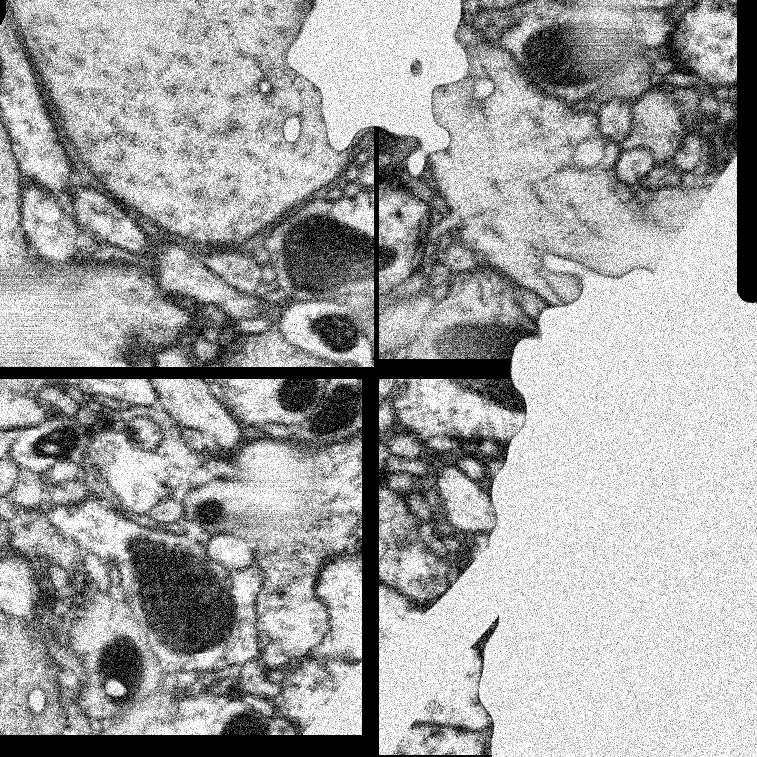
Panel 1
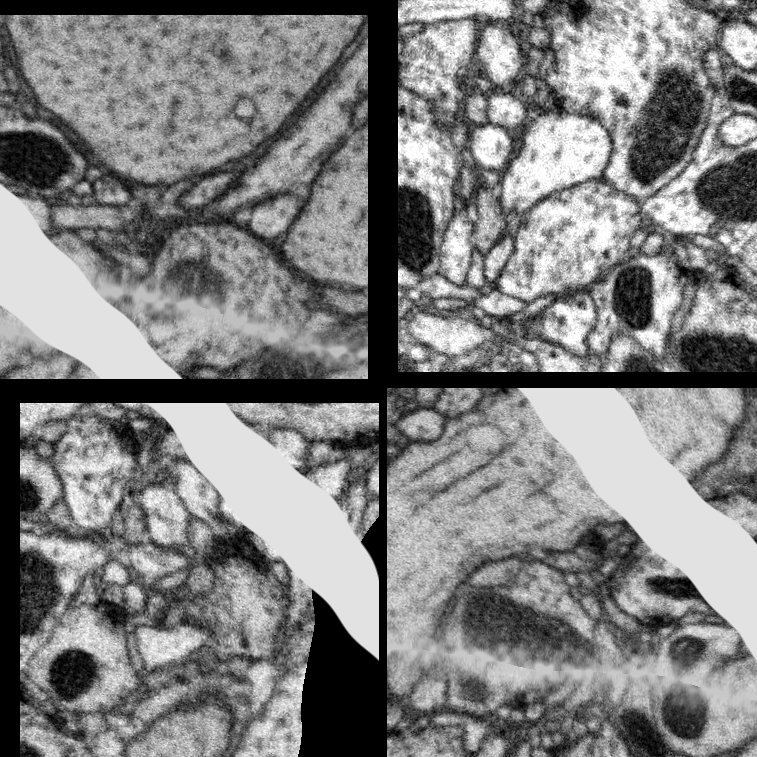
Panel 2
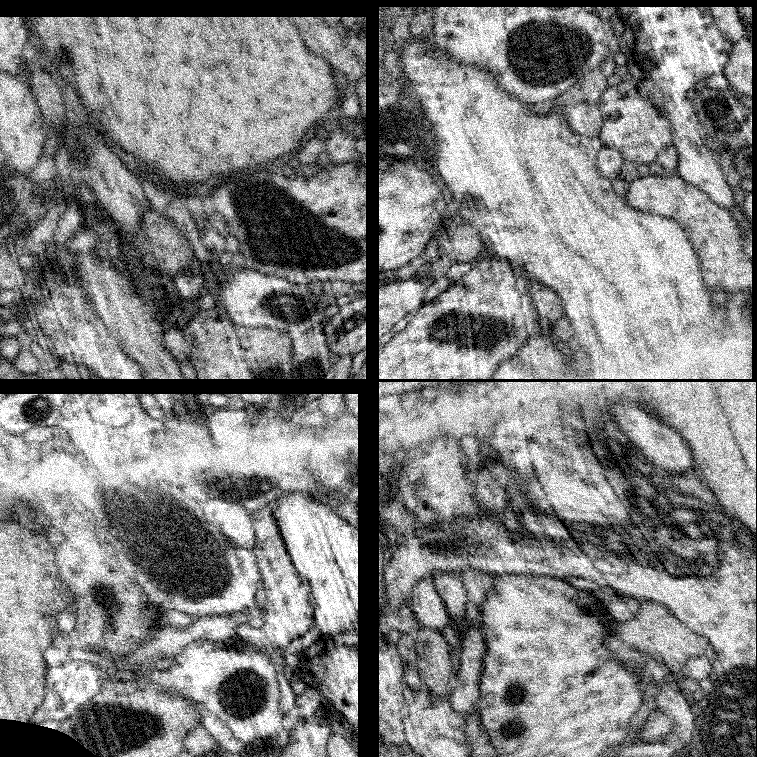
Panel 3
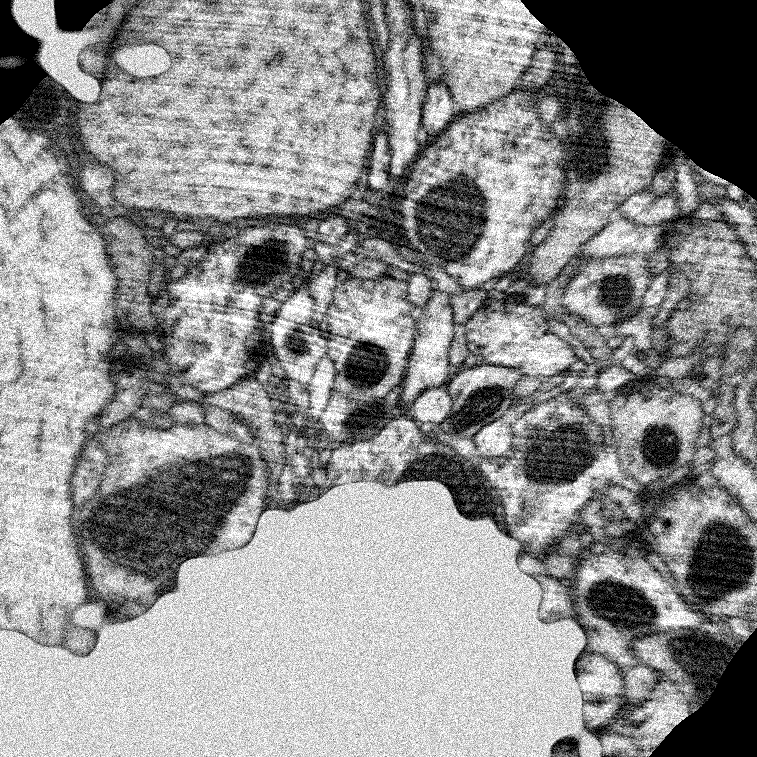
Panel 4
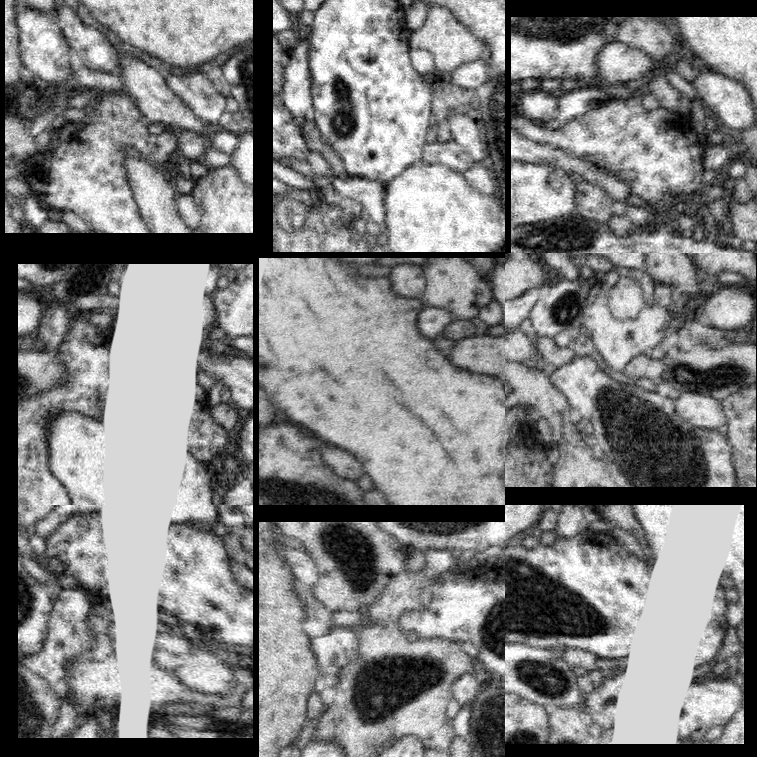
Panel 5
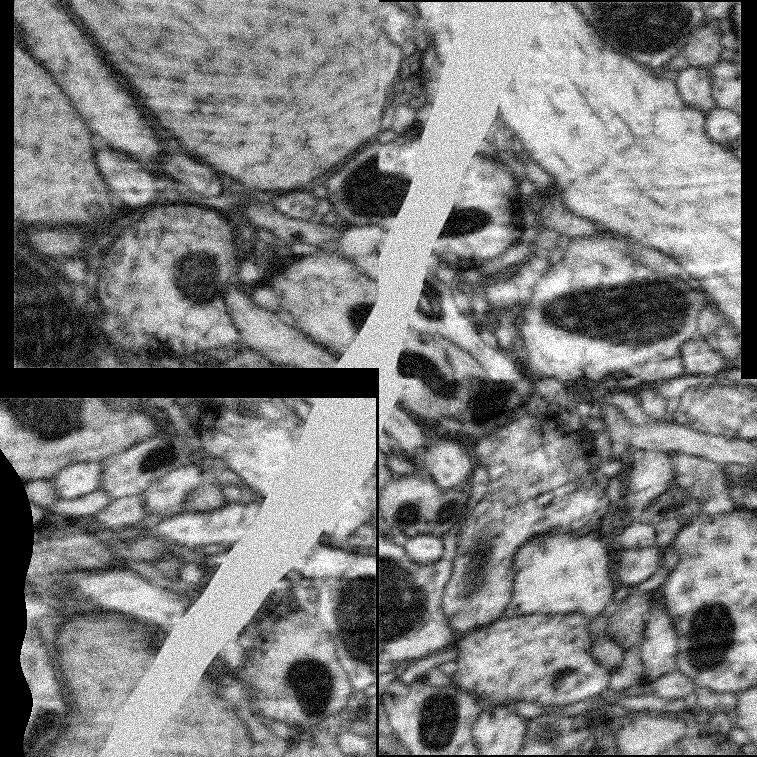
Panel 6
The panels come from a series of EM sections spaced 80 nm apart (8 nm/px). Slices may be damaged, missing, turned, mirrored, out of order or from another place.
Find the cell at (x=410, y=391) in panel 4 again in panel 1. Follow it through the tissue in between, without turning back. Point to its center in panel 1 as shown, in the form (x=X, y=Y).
(x=185, y=397)

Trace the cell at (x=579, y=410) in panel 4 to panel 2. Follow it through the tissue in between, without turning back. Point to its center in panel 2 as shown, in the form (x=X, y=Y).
(x=737, y=193)

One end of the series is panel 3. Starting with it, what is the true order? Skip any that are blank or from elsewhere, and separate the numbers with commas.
3, 5, 1, 6, 2, 4

